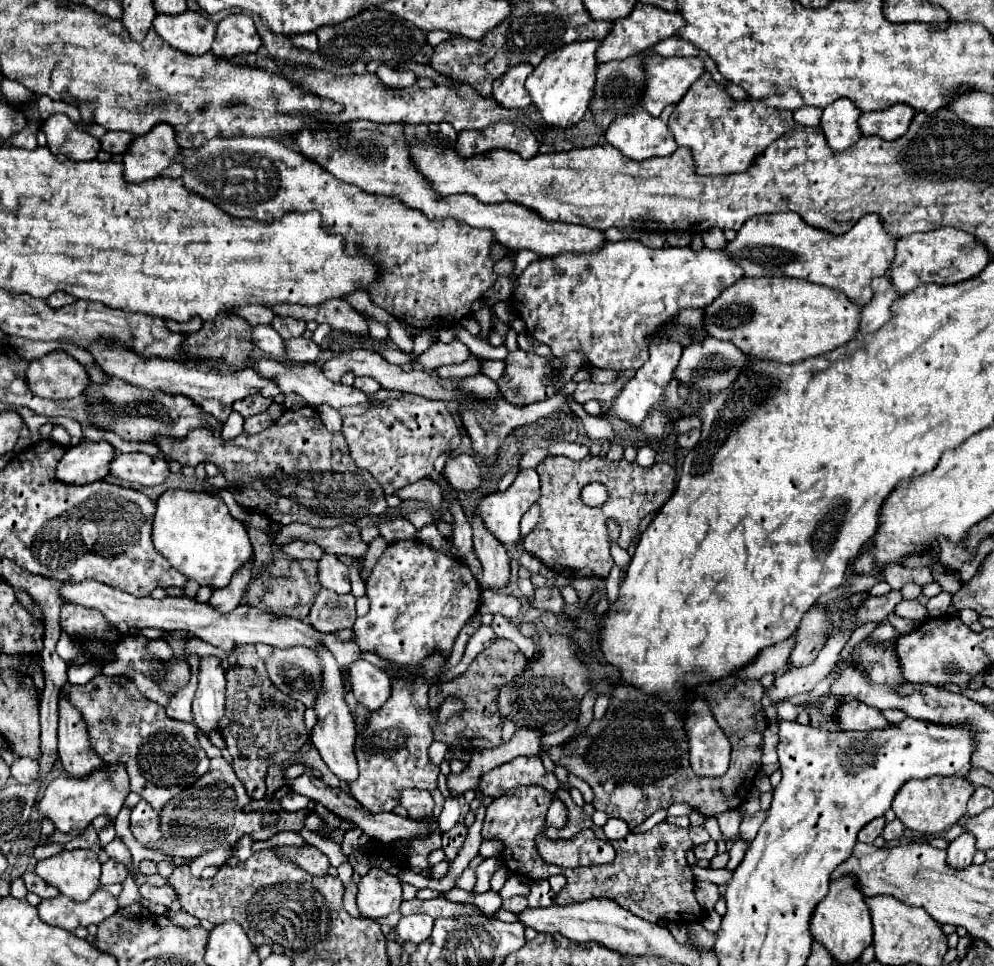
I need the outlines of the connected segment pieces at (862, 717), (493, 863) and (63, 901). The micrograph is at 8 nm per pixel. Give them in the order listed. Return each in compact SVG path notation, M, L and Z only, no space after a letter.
M847 700L841 710L839 710L839 724L843 730L863 730L863 732L873 732L873 730L885 730L891 726L891 722L883 716L879 708L867 706L865 702L859 700Z
M487 858L477 866L477 884L475 884L475 892L487 892L489 890L489 880L491 874L503 864L501 858Z
M99 888L85 902L73 902L67 896L59 894L57 898L41 900L37 908L45 924L73 932L77 926L99 924L105 918L113 916L117 912L117 900L111 894L107 894L103 888Z

